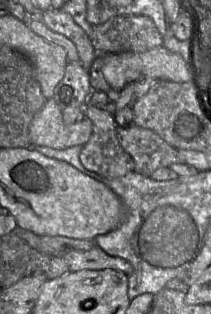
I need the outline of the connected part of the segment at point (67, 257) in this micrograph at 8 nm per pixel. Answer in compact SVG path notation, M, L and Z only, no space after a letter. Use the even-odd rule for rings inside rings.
M94 246L88 251L71 250L62 255L71 272L81 270L113 269L127 276L132 273L132 265L120 257L110 256L102 249Z

